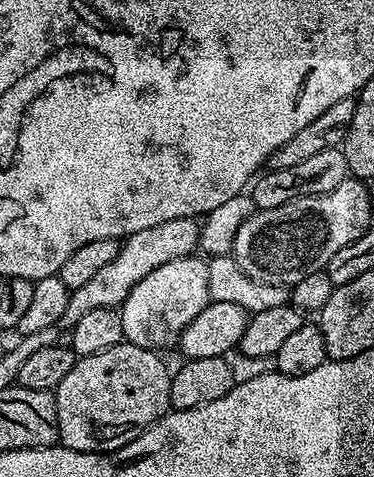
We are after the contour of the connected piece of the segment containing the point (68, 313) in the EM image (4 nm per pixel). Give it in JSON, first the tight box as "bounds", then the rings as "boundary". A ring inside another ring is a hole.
{"bounds":[58,219,200,328],"boundary":[[[174,219],[165,221],[165,225],[153,225],[153,229],[141,229],[141,233],[127,236],[119,244],[117,257],[113,257],[109,265],[104,265],[94,277],[85,281],[81,289],[71,292],[69,305],[65,305],[65,313],[61,313],[58,326],[71,328],[92,309],[122,308],[128,293],[133,289],[133,285],[137,285],[137,281],[145,281],[145,277],[149,277],[153,269],[165,265],[165,261],[186,259],[198,248],[199,229],[200,224],[195,219]]]}

